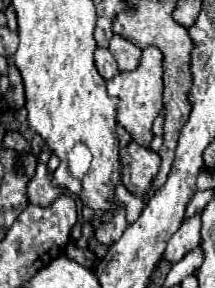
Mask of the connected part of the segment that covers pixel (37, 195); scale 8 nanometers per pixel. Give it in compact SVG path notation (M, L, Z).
M37 165L35 175L33 175L33 179L29 181L29 187L27 187L27 197L33 205L49 207L57 197L63 195L61 187L51 185L51 177L53 175L47 171L45 165Z

